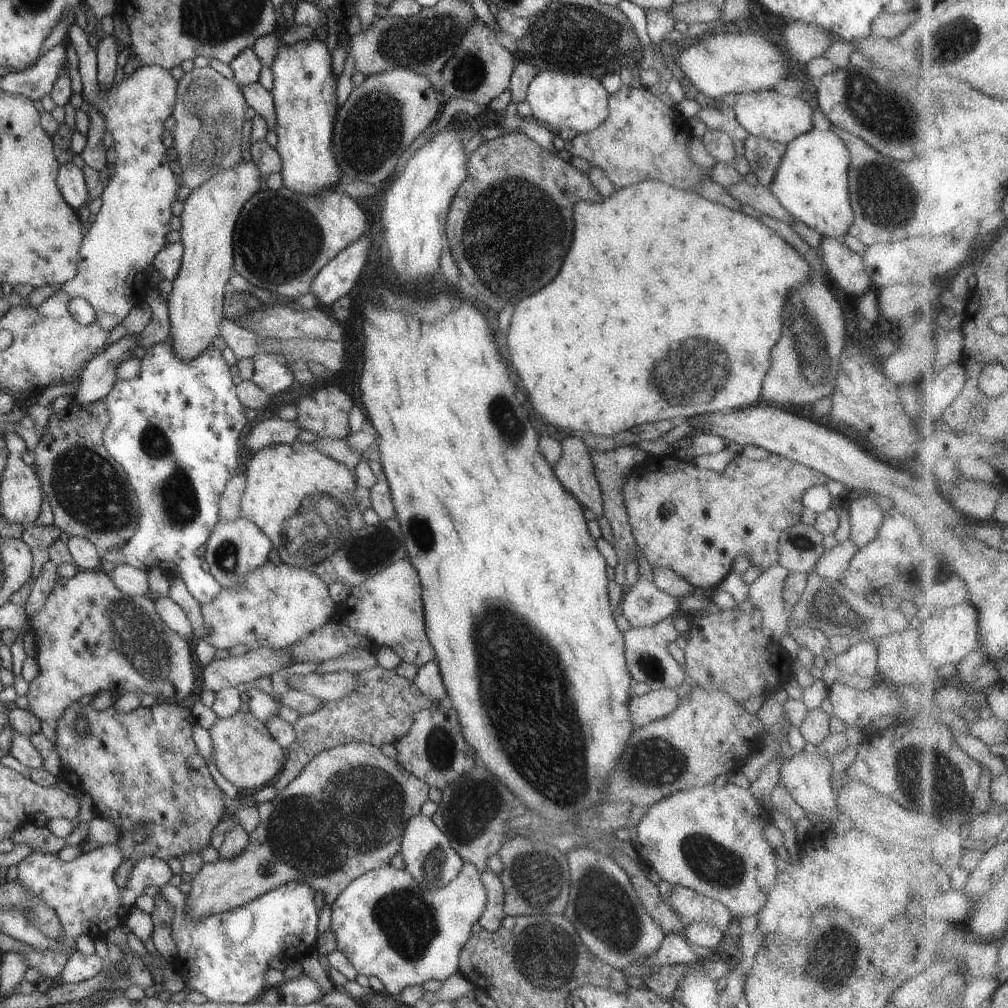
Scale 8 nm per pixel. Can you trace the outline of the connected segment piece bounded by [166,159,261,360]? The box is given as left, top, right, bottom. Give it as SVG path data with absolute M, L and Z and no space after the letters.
M239 160L233 168L221 170L205 180L199 188L190 190L183 202L183 209L179 215L180 242L183 246L181 264L177 276L172 280L171 292L167 295L168 317L170 322L171 348L173 354L181 360L195 360L213 344L213 338L219 336L219 323L223 317L223 293L228 289L227 280L232 272L232 236L236 216L245 200L257 192L259 186L259 170L252 160Z

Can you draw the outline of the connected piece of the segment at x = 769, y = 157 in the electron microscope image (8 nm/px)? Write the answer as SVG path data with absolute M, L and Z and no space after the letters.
M747 135L743 144L743 156L749 164L749 171L753 172L759 185L767 187L777 170L777 164L781 162L786 145L753 135Z

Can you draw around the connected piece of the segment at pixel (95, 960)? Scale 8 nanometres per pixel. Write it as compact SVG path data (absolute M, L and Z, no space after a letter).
M75 950L69 955L69 960L65 962L57 981L71 984L83 982L95 976L105 966L106 961L97 955L84 955Z

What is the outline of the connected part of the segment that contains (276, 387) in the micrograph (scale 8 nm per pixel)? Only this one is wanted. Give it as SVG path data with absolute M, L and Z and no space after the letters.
M263 351L259 356L253 356L250 359L253 362L253 374L250 380L268 397L289 388L293 376L289 370L288 361L284 357Z

